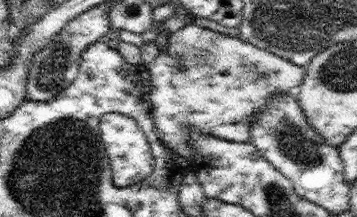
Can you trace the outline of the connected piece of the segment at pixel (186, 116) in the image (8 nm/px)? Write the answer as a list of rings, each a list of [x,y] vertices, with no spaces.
[[[192,24],[170,34],[166,50],[159,51],[155,62],[149,66],[151,75],[147,98],[151,101],[155,132],[162,143],[183,156],[187,163],[193,162],[193,151],[189,143],[189,132],[199,130],[203,134],[229,140],[229,142],[247,142],[250,140],[249,123],[261,109],[267,105],[269,96],[274,92],[295,93],[296,87],[303,81],[307,68],[297,66],[268,50],[261,50],[238,36],[199,28]]]

